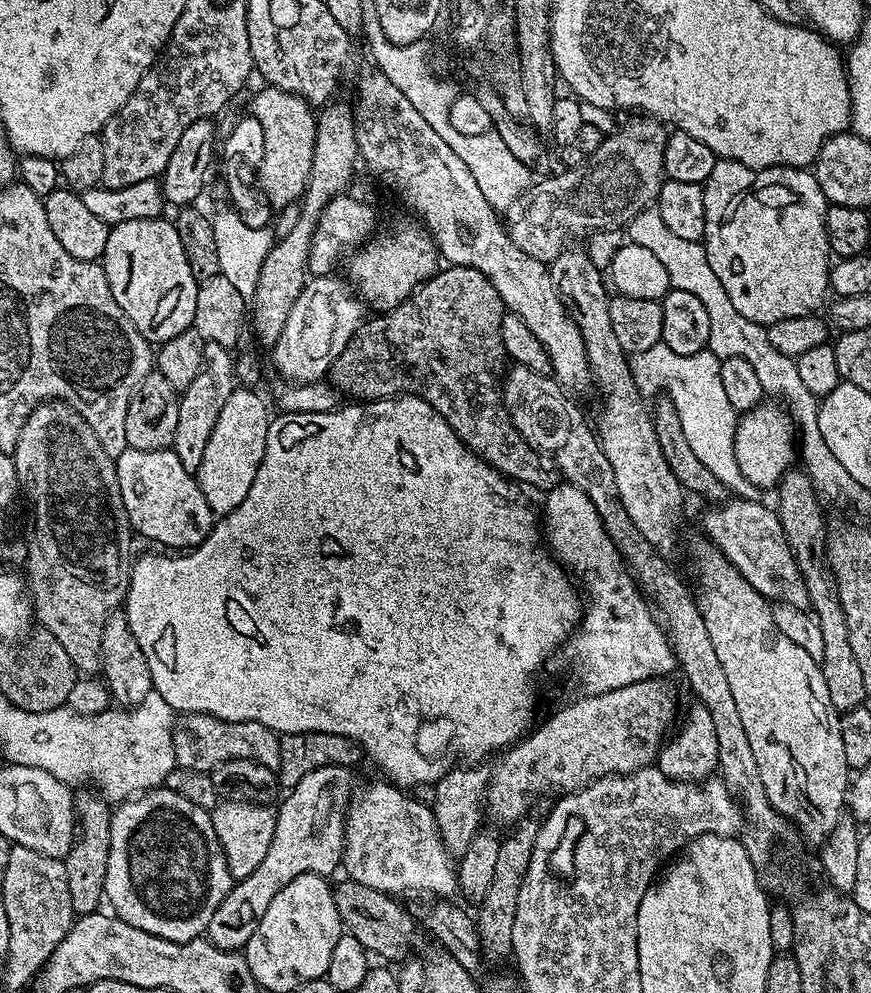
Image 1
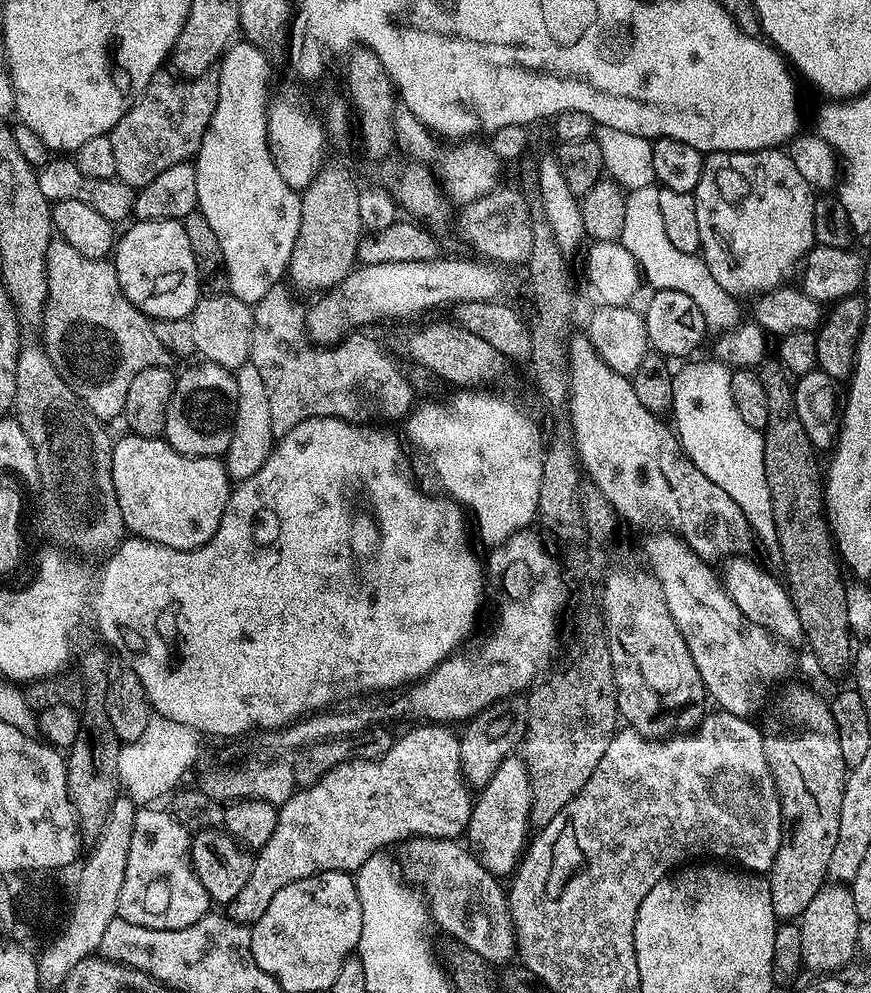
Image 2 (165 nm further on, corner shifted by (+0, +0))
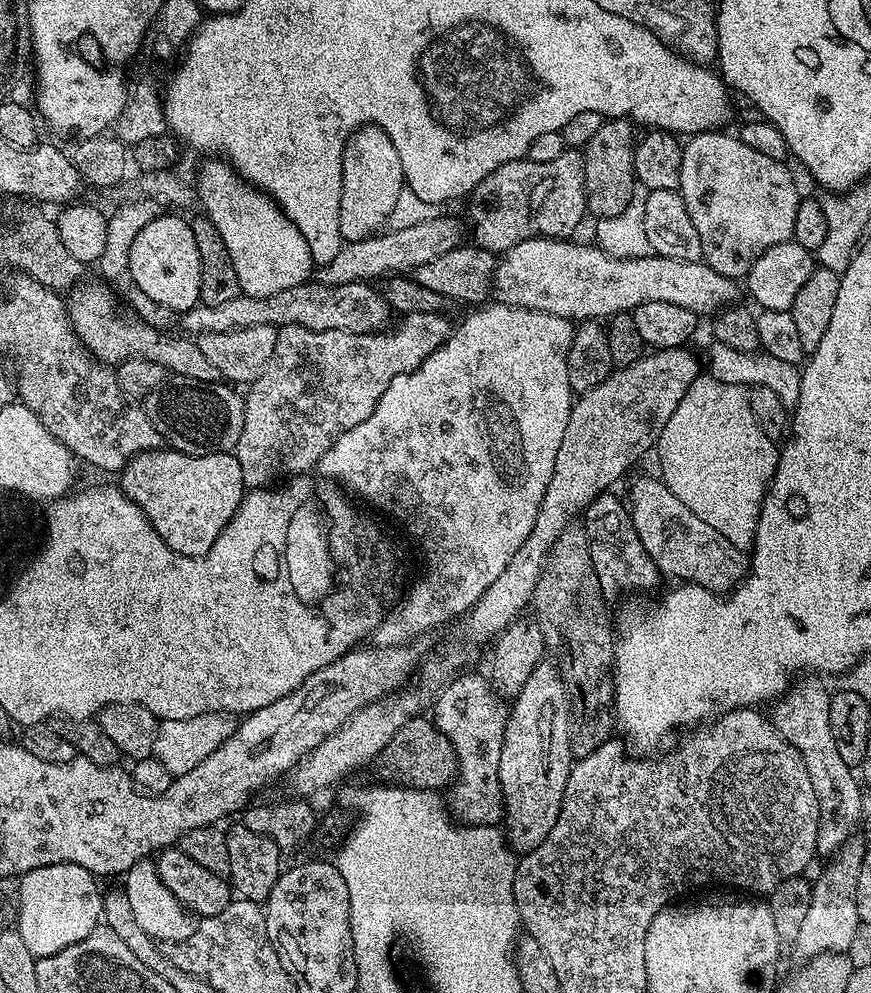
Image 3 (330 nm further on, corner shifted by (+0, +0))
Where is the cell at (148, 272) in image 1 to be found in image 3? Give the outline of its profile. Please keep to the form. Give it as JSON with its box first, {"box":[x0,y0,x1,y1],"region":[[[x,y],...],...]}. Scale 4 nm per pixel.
{"box":[128,214,200,314],"region":[[[161,214],[157,220],[151,220],[146,226],[142,226],[142,231],[138,238],[134,238],[134,246],[130,246],[130,262],[128,263],[128,276],[131,283],[143,292],[154,298],[157,302],[162,302],[162,306],[170,306],[178,314],[183,314],[189,308],[195,308],[200,303],[200,267],[198,266],[198,246],[194,243],[194,230],[187,219],[183,220],[180,214],[168,216]]]}

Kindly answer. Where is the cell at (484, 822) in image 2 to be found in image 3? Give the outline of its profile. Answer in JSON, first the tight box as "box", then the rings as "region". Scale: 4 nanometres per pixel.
{"box":[498,662,573,853],"region":[[[541,662],[511,701],[498,762],[504,796],[504,836],[515,853],[532,852],[553,830],[573,763],[571,700],[555,665]]]}

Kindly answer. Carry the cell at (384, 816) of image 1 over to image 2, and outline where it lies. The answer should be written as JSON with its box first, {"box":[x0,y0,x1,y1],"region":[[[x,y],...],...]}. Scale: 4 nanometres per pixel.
{"box":[403,836,517,966],"region":[[[418,836],[407,841],[406,848],[408,853],[405,854],[403,863],[406,868],[408,863],[409,870],[428,886],[430,916],[435,925],[437,922],[446,935],[453,936],[458,942],[457,945],[474,950],[474,954],[482,954],[484,961],[490,965],[501,966],[511,956],[517,955],[516,927],[512,921],[505,885],[500,885],[503,883],[488,873],[463,843],[460,845],[456,840],[435,840]]]}

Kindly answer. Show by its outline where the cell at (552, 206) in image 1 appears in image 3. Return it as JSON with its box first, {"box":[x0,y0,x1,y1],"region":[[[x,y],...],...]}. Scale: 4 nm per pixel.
{"box":[318,214,466,284],"region":[[[436,214],[431,219],[422,221],[416,226],[407,227],[406,230],[384,230],[379,234],[368,236],[365,240],[341,243],[336,249],[333,260],[319,265],[318,274],[320,272],[320,276],[318,276],[318,280],[321,284],[349,284],[350,282],[376,282],[376,279],[379,281],[389,274],[408,274],[418,266],[434,262],[434,258],[463,245],[465,243],[464,236],[466,240],[465,225],[463,228],[452,216]]]}

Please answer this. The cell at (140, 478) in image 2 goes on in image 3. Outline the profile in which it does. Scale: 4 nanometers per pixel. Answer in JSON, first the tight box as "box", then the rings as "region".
{"box":[118,450,245,556],"region":[[[157,450],[143,452],[135,456],[119,473],[118,487],[142,509],[154,530],[166,542],[170,550],[183,556],[205,556],[218,542],[218,536],[234,518],[238,506],[244,501],[245,487],[242,482],[242,466],[232,452],[215,452],[205,456],[191,456],[175,450]]]}

